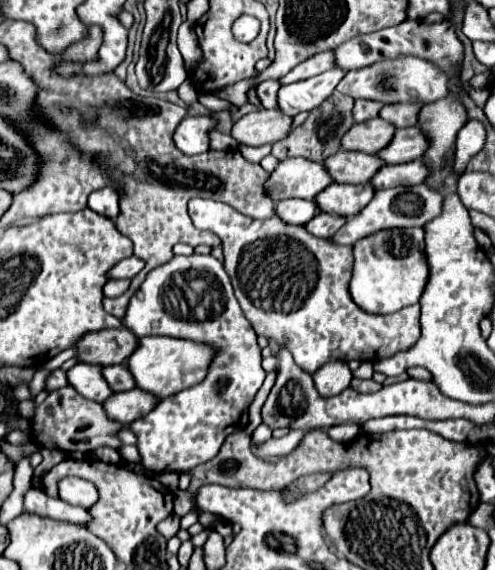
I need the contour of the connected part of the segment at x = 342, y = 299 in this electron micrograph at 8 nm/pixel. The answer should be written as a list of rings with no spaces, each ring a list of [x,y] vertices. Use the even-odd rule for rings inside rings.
[[[192,199],[188,203],[188,211],[198,229],[210,229],[222,239],[224,269],[232,279],[236,299],[254,331],[292,351],[294,361],[306,373],[314,373],[318,367],[330,361],[348,363],[352,359],[378,361],[382,357],[392,357],[402,349],[414,347],[414,343],[420,339],[420,305],[410,305],[390,315],[370,315],[352,303],[348,293],[354,261],[352,247],[336,245],[330,239],[318,239],[304,227],[288,225],[276,215],[266,221],[250,219],[230,205],[210,199]]]

